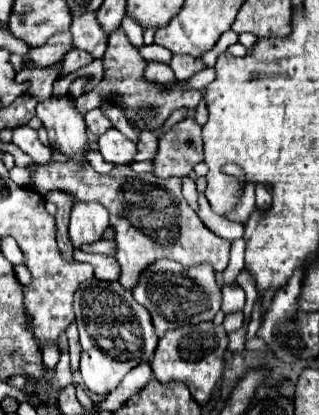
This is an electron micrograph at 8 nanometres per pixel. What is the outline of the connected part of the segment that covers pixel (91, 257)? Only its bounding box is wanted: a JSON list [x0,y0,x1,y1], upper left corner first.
[74,248,120,282]

